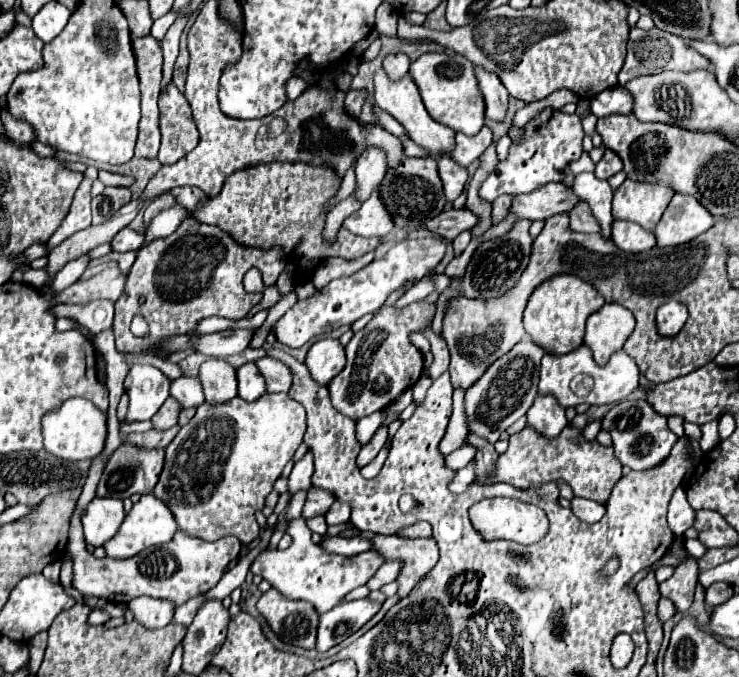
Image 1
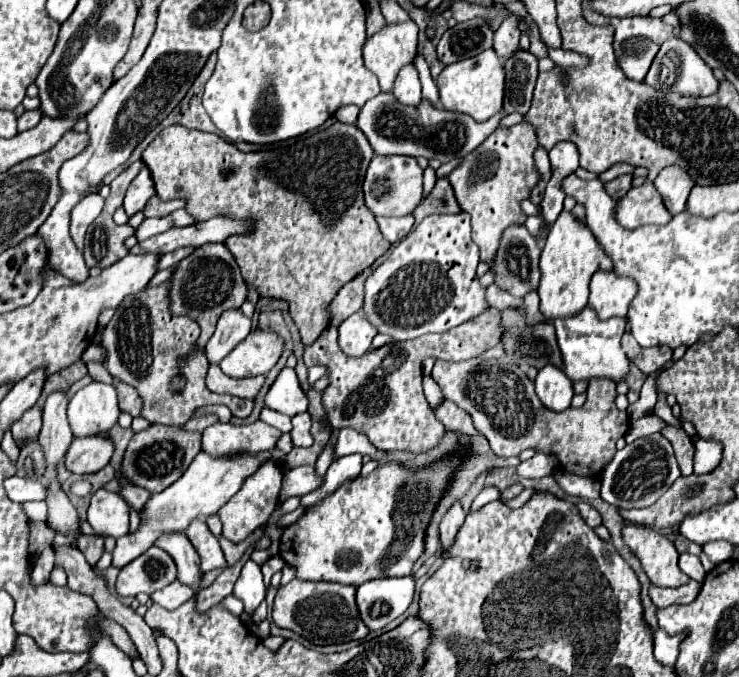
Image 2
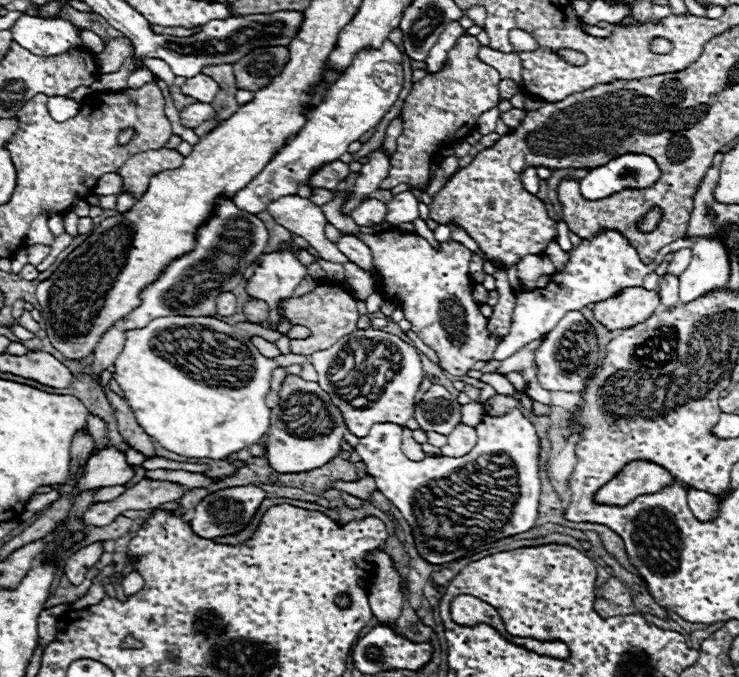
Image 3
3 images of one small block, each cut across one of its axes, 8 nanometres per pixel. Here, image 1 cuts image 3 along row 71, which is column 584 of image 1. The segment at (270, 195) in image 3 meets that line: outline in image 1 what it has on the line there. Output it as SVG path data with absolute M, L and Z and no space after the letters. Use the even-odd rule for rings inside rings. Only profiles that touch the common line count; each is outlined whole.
M580 346L564 356L552 356L552 354L544 354L542 358L542 368L540 368L540 384L538 384L538 394L550 394L558 400L560 406L568 408L568 406L578 406L582 402L586 404L614 404L614 402L620 402L624 400L630 392L634 392L638 388L638 378L640 378L640 372L638 372L638 366L636 362L626 354L626 352L616 352L606 366L598 366L590 354L590 350L586 346Z

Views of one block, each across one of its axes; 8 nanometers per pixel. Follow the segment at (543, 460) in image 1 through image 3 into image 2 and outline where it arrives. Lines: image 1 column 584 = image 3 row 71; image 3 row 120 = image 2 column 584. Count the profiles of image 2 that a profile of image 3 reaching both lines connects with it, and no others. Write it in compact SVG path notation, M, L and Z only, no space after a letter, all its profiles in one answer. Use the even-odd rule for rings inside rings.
M470 358L462 362L438 360L432 378L450 402L472 416L476 430L486 436L494 454L516 456L526 448L536 448L542 454L556 456L560 466L576 476L598 478L616 452L616 440L622 438L630 426L628 414L618 412L614 406L616 384L610 380L590 380L584 406L550 412L540 404L534 392L534 382L518 368L518 364L506 364L496 358Z

